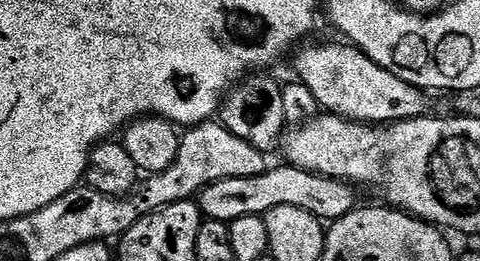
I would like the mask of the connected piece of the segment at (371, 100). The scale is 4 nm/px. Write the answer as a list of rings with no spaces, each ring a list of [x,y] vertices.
[[[328,42],[325,46],[308,45],[301,45],[295,51],[295,54],[297,53],[295,77],[303,86],[310,88],[310,92],[314,92],[314,100],[320,105],[321,111],[347,118],[350,122],[365,124],[405,122],[411,118],[423,118],[429,113],[429,95],[425,91],[419,90],[417,86],[406,84],[406,80],[394,76],[394,72],[370,60],[370,56],[366,56],[357,46],[351,44],[339,46],[336,42]]]

